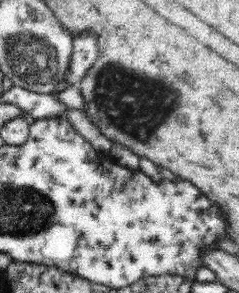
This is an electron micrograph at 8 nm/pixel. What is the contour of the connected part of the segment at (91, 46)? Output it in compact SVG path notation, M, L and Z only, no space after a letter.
M82 31L73 36L73 50L70 56L69 72L66 76L68 84L78 85L84 76L88 76L96 58L98 58L98 39L94 31Z

